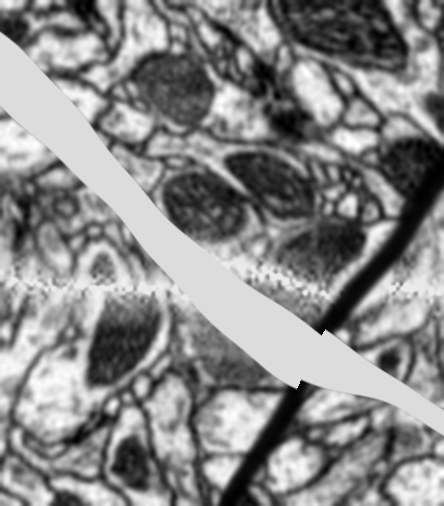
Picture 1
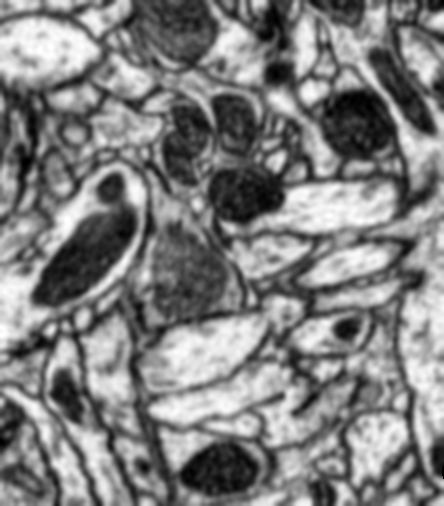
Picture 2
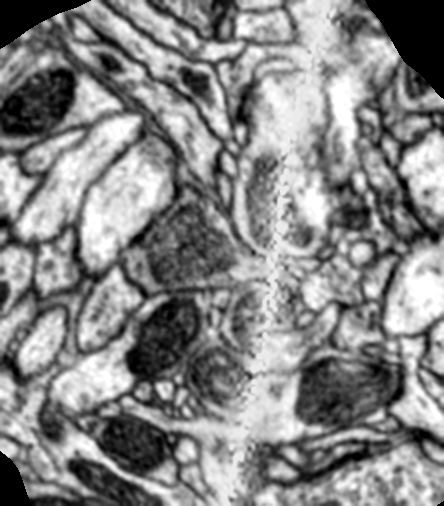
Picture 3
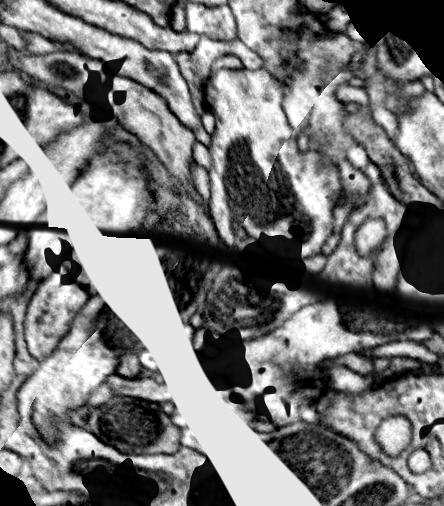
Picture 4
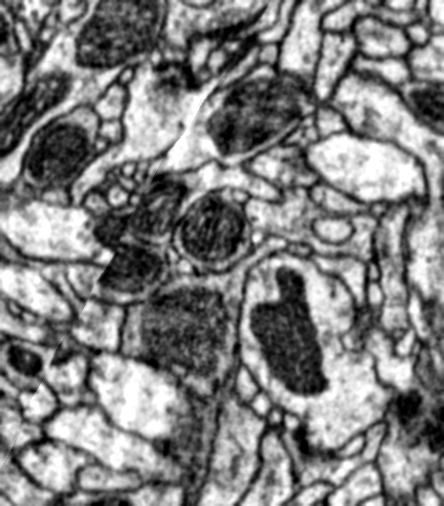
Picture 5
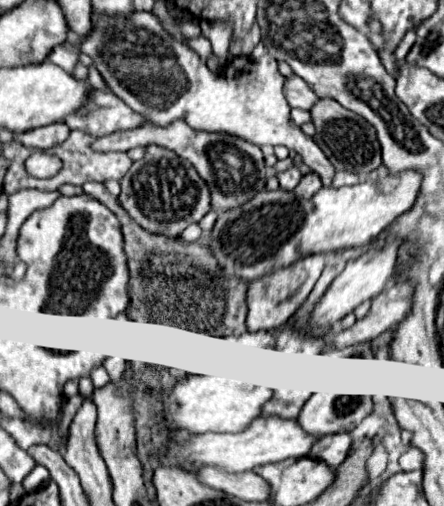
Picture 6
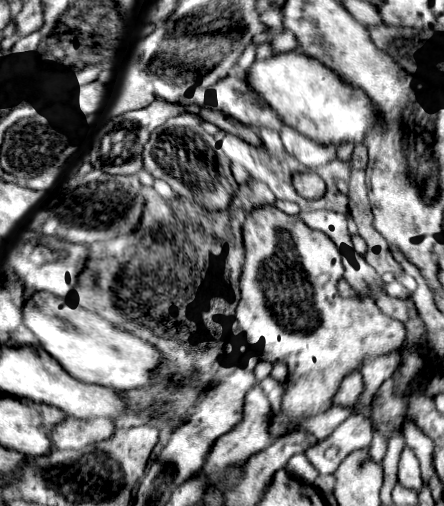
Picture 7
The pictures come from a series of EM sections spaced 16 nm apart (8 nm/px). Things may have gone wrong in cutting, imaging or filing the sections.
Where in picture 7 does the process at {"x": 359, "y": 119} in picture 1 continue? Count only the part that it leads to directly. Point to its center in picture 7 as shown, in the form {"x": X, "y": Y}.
{"x": 91, "y": 99}

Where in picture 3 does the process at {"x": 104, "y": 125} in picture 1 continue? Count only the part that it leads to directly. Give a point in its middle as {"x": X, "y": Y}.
{"x": 357, "y": 327}

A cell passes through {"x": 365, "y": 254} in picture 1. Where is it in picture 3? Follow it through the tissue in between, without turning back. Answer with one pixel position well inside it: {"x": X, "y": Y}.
{"x": 159, "y": 337}

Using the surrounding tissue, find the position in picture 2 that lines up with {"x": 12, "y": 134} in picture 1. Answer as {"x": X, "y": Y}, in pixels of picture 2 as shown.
{"x": 28, "y": 34}

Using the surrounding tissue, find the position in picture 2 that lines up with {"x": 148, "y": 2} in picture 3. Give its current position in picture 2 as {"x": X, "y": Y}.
{"x": 60, "y": 492}

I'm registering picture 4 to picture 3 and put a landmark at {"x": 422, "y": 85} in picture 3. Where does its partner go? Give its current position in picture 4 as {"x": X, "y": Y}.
{"x": 404, "y": 52}

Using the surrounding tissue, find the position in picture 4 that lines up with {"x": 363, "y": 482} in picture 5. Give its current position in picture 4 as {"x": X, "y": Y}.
{"x": 220, "y": 23}

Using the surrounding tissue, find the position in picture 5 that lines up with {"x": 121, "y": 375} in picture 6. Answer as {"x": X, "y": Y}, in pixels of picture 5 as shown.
{"x": 236, "y": 397}

